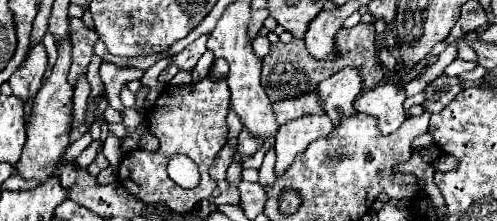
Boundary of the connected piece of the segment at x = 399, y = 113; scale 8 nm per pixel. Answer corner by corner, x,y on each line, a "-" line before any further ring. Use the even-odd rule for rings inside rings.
381,83
369,91
365,91
355,101
355,109
361,113
375,115
379,119
379,129
383,135
389,135
399,129
405,121
405,89
395,83

